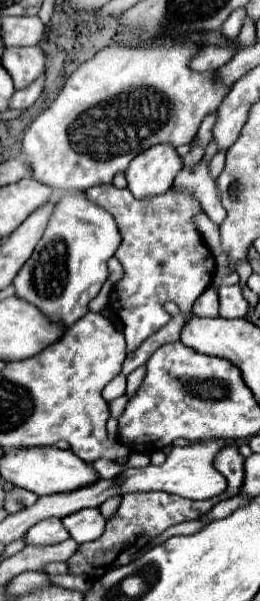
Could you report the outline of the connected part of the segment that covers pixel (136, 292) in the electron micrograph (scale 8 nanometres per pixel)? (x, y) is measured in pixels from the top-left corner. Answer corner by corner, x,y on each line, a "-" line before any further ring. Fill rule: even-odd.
112,184
108,186
94,186
86,190
88,200
110,212
116,220
118,232
122,236
122,244
116,250
116,258
124,266
124,280
114,286
110,294
110,310
122,320
124,324
124,338
126,338
126,352
132,354
150,334
160,330
170,322
170,314
164,310
166,302
174,302
182,314
188,314
192,310
194,300
210,286
212,274
216,272
216,262
212,250
206,246
204,238
194,226
194,214
198,212
200,204
188,194
180,194
176,190
168,190
166,194
136,200
128,188
114,188

